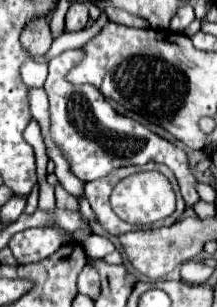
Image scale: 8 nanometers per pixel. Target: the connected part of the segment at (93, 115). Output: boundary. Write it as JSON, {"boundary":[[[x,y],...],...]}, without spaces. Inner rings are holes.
{"boundary":[[[83,47],[61,53],[49,63],[49,75],[45,81],[45,91],[49,97],[49,113],[51,113],[51,139],[69,161],[71,173],[81,181],[95,181],[107,175],[115,167],[143,165],[149,161],[165,163],[177,177],[185,205],[193,207],[199,201],[199,195],[195,189],[197,177],[191,171],[187,153],[177,145],[173,145],[171,141],[149,131],[141,123],[137,133],[137,121],[119,115],[99,89],[91,85],[71,85],[65,77],[69,69],[81,63],[81,57],[83,57]]]}

